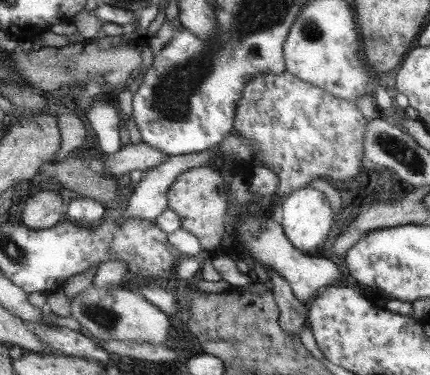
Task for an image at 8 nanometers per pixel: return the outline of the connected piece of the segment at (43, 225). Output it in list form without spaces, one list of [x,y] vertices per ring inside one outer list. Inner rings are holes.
[[[48,188],[29,197],[21,211],[23,226],[41,230],[57,225],[63,220],[63,202],[59,191]]]

